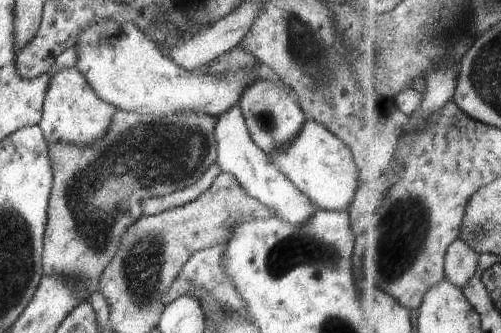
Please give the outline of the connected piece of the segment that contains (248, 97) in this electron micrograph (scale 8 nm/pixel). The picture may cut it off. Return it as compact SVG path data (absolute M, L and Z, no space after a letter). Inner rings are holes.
M257 80L249 85L238 103L253 143L267 156L291 145L299 135L307 116L288 90L269 80Z

